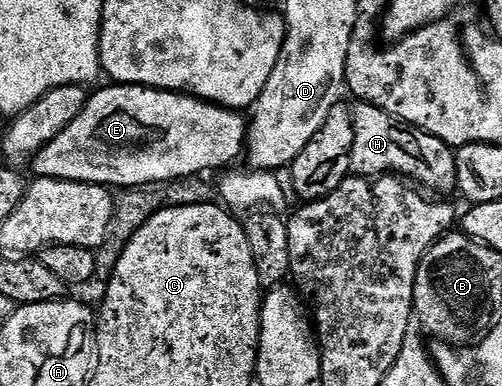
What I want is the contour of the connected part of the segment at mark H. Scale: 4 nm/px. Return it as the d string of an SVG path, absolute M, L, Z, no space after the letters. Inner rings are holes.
M358 103L356 107L352 109L355 142L349 166L358 177L376 178L392 174L441 198L449 198L457 192L457 157L454 149L439 138L396 120L391 114L379 110L379 106Z

